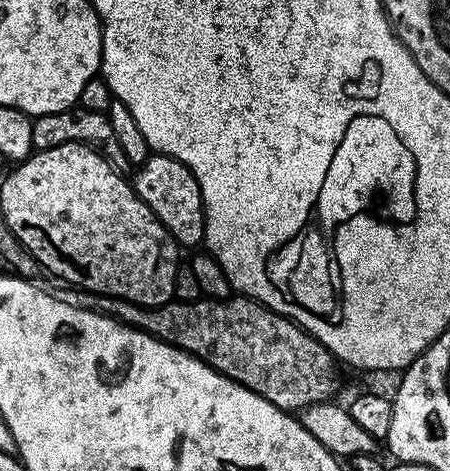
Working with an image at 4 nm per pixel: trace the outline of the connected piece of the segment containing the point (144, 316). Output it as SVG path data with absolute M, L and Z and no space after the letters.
M56 283L56 286L51 286L50 292L54 295L54 299L62 299L62 303L70 303L74 307L82 307L112 317L115 321L121 321L123 325L140 329L159 341L165 341L176 345L179 349L184 349L187 353L192 353L198 360L206 362L212 369L229 377L231 381L237 381L242 387L262 395L279 409L301 411L311 404L331 402L340 389L340 377L336 374L338 362L331 351L321 341L310 336L300 325L295 325L290 318L283 317L273 309L267 309L265 305L261 305L259 301L253 301L251 297L233 295L226 301L173 299L166 305L142 307L138 303L130 303L121 297L92 293L88 289L73 287L67 283Z

